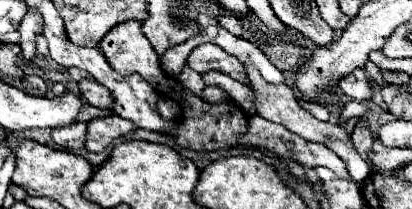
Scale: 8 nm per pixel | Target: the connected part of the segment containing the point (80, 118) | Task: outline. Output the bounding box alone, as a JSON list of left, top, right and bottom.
[76,104,112,123]

